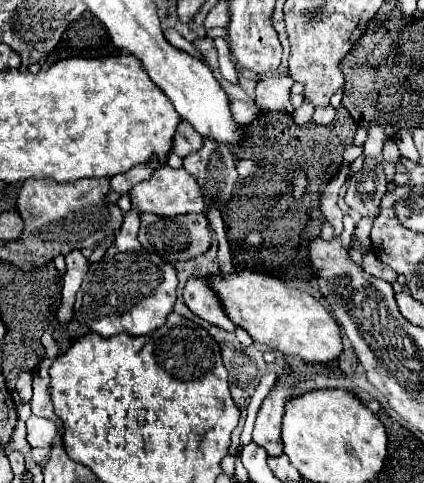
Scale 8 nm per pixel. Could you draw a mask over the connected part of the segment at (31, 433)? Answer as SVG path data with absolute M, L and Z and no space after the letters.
M29 417L27 419L27 441L31 447L49 449L53 439L57 437L57 427L53 421L43 417Z

